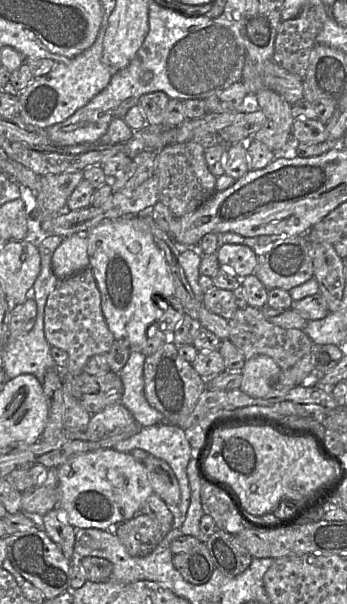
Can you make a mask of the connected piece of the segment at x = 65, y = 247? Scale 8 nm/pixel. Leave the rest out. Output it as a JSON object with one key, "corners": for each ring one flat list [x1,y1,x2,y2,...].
{"corners":[[86,233,63,238,52,256,52,269,56,277,65,279,89,267]]}

